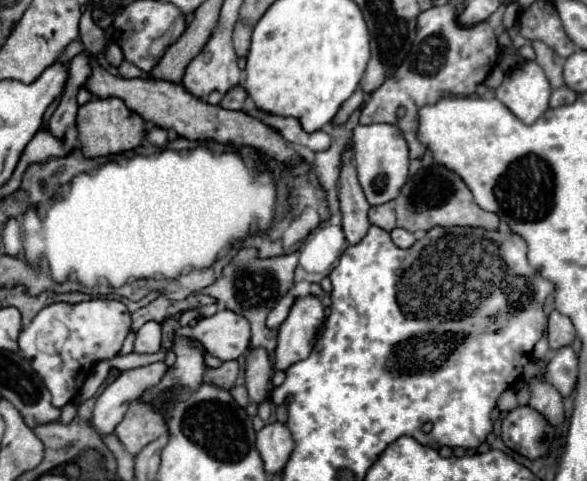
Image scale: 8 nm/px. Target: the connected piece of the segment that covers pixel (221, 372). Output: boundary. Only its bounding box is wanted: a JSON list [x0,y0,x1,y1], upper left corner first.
[204,360,238,390]

